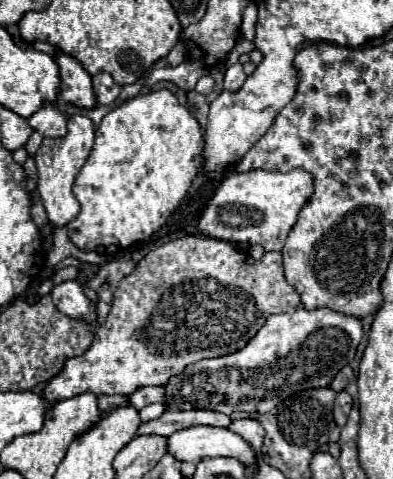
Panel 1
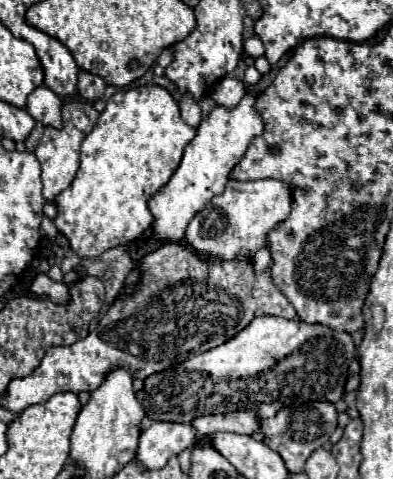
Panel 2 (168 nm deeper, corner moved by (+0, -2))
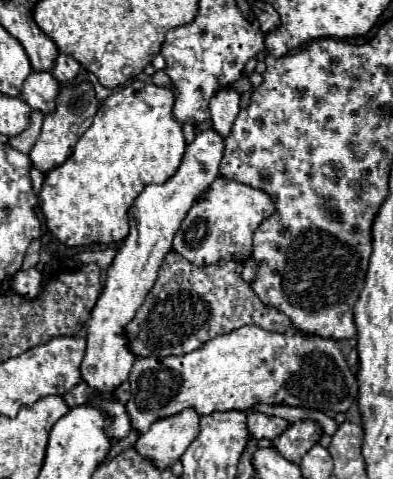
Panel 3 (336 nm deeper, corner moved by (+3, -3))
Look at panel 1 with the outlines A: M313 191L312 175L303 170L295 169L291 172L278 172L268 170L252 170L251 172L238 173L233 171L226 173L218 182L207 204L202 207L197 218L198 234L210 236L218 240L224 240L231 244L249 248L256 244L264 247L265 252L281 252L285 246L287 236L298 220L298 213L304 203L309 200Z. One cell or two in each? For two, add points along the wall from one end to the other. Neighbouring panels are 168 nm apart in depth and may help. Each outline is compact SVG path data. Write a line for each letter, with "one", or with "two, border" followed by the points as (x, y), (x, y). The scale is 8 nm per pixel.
A: one

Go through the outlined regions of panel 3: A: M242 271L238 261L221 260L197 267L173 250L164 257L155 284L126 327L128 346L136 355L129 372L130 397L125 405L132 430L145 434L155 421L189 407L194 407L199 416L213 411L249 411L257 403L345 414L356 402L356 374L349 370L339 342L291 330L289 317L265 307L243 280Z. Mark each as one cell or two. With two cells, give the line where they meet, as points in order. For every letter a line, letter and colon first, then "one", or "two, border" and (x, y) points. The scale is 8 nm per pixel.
A: two, border (291, 330), (274, 332), (258, 324), (243, 324), (182, 355), (136, 356)

